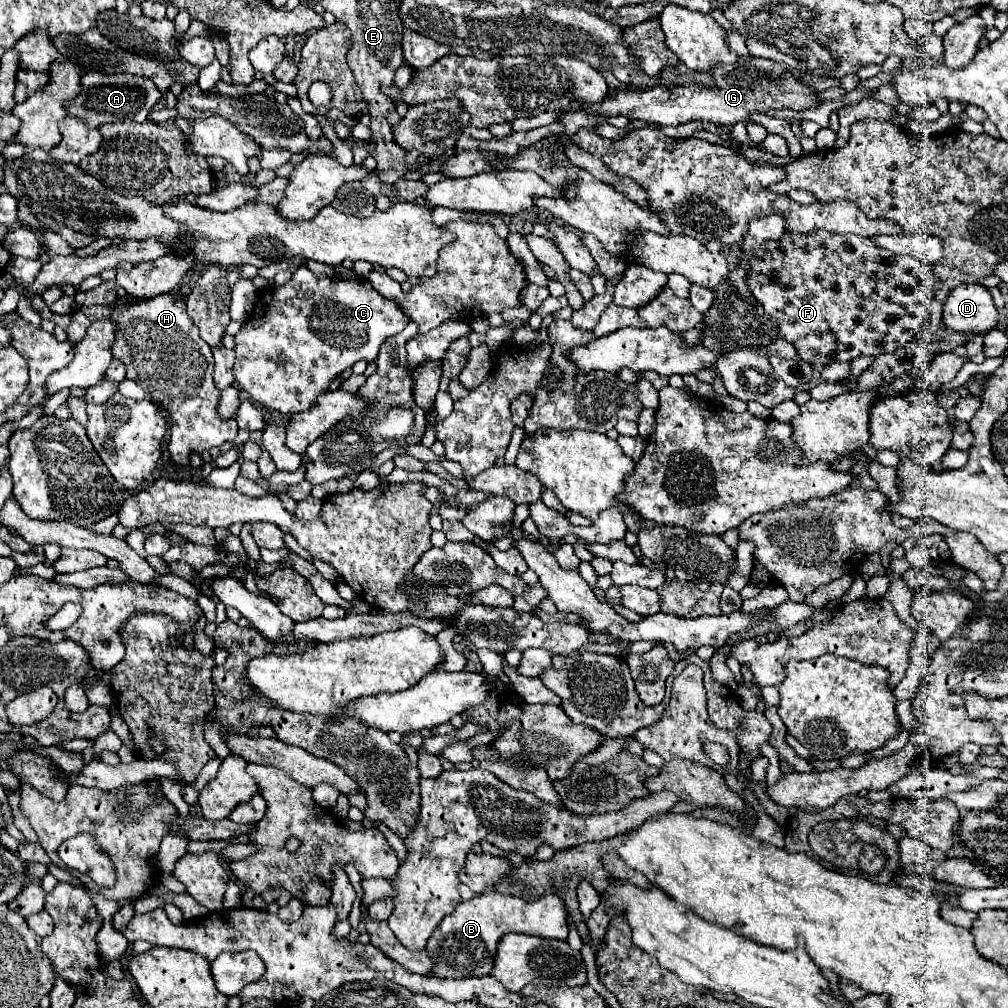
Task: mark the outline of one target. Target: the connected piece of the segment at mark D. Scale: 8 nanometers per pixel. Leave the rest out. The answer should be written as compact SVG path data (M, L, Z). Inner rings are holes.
M961 284L953 288L943 304L943 324L955 332L985 334L997 324L997 308L991 294L981 284Z

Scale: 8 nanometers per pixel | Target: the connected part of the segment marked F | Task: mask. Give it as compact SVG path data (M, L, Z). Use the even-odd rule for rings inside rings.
M817 230L813 234L789 234L789 232L785 232L779 242L767 242L765 246L753 250L751 274L749 274L749 290L763 304L765 312L771 316L773 324L779 328L779 334L787 342L791 342L797 348L799 356L803 360L807 360L815 370L821 370L829 362L851 362L857 356L879 356L883 352L895 352L897 348L911 342L917 336L917 332L923 328L923 324L929 320L929 302L935 296L935 284L937 284L937 280L933 276L931 266L925 266L919 260L909 258L909 256L899 256L899 254L893 254L889 250L879 250L877 246L873 246L873 240L869 240L869 238L853 236L853 234L833 234L827 230Z

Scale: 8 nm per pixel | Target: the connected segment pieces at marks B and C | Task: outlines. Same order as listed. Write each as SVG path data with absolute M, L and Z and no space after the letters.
M481 894L467 902L461 902L451 914L441 920L427 942L427 952L435 962L431 976L473 978L489 974L489 970L493 968L497 942L507 932L521 932L565 942L569 934L569 924L563 900L555 894L541 896L537 902L523 902L515 896L501 898L501 894Z
M299 266L299 268L293 272L291 280L289 280L285 286L267 290L267 292L263 294L263 300L259 302L259 306L257 306L257 310L253 312L251 320L241 328L241 332L235 334L235 342L237 342L235 354L237 354L237 358L235 358L235 366L233 366L233 376L235 376L235 380L239 382L239 386L249 394L249 398L251 398L253 402L261 404L263 408L267 408L267 410L271 410L271 412L279 412L279 414L305 412L305 410L309 410L309 406L313 406L313 402L315 402L315 398L317 398L319 394L327 392L329 382L331 382L337 374L341 374L343 370L351 368L351 366L353 366L355 362L359 362L359 360L369 360L369 362L373 362L373 360L377 358L379 346L385 342L385 338L389 338L389 336L401 332L401 330L407 326L407 322L409 322L409 318L403 314L401 306L399 306L395 300L383 298L377 290L373 290L373 286L369 286L369 280L365 280L365 278L341 280L341 278L335 278L335 276L313 274L307 266Z

